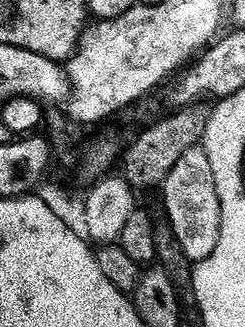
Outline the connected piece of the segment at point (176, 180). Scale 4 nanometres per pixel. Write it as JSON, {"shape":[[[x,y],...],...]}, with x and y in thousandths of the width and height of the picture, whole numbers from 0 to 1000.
{"shape":[[[816,440],[747,462],[747,474],[731,477],[657,557],[649,587],[657,615],[673,624],[673,651],[690,661],[690,688],[706,697],[706,725],[722,734],[743,780],[771,804],[845,792],[845,780],[878,768],[878,743],[894,743],[902,636],[894,584],[878,584],[878,535],[861,535],[861,498]]]}

